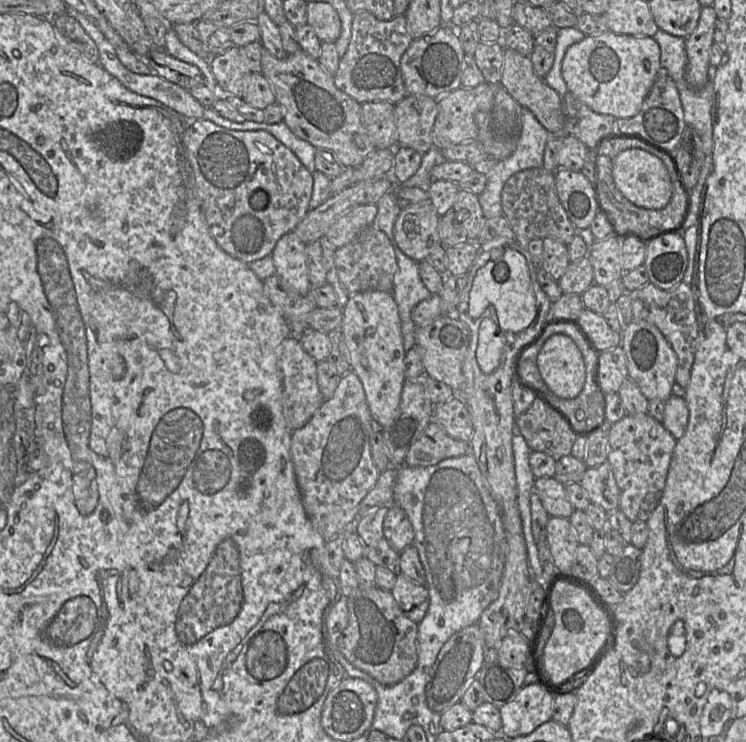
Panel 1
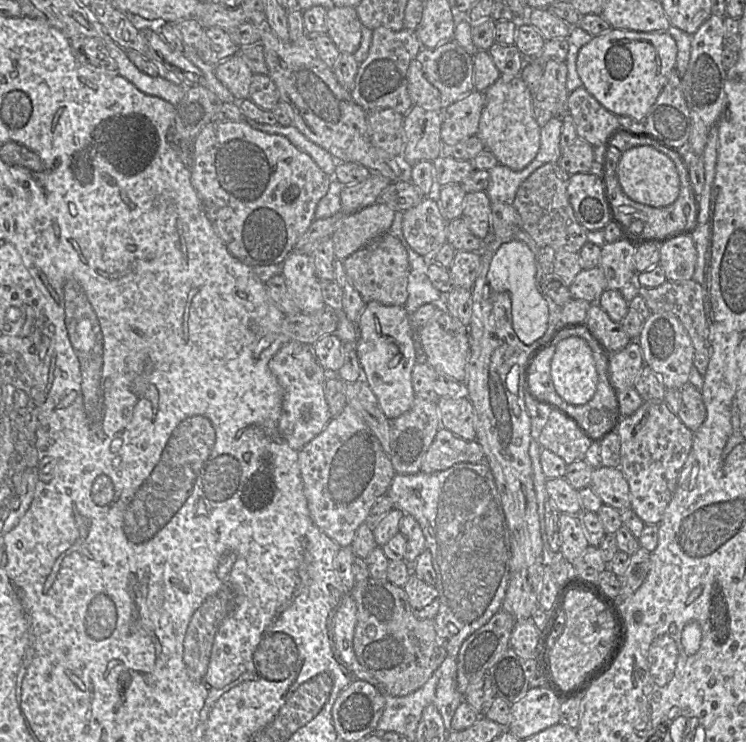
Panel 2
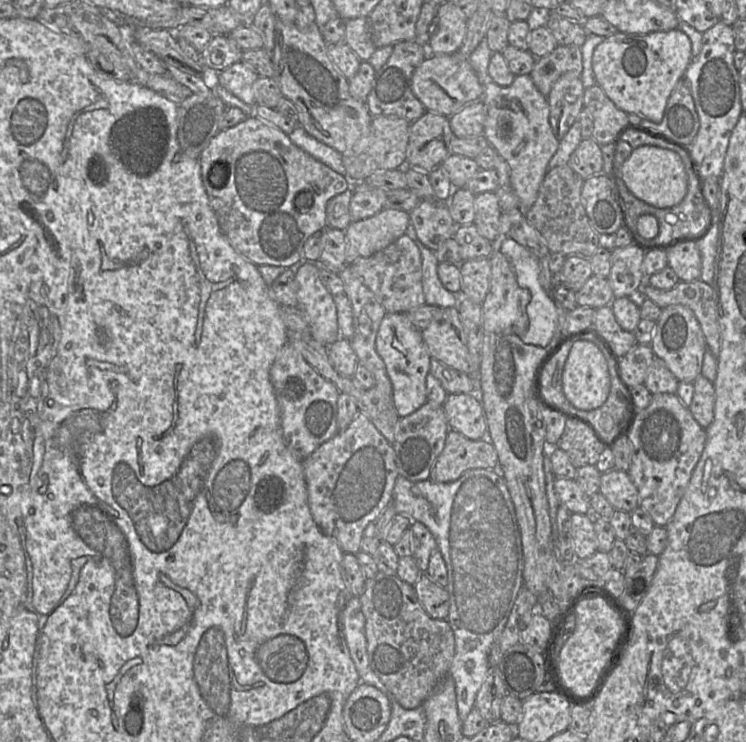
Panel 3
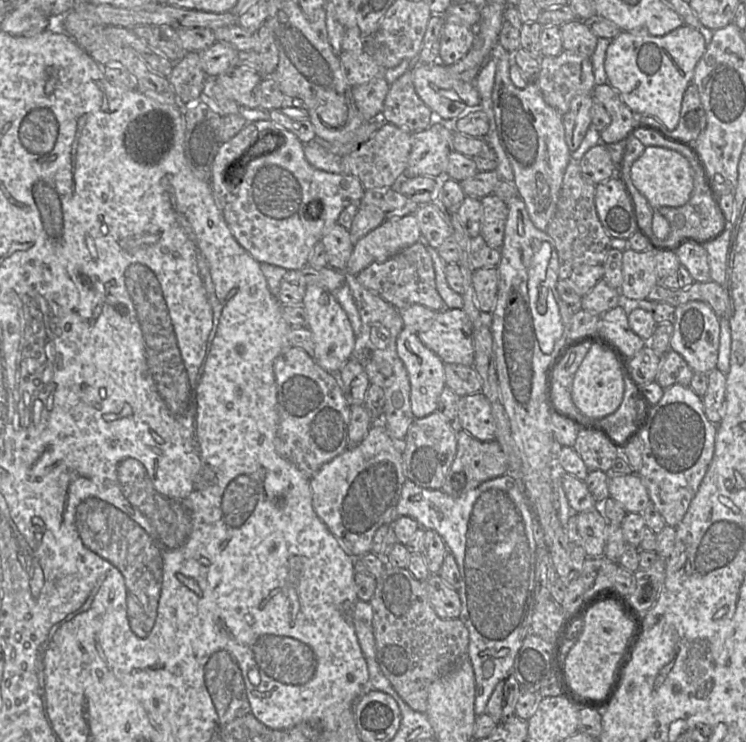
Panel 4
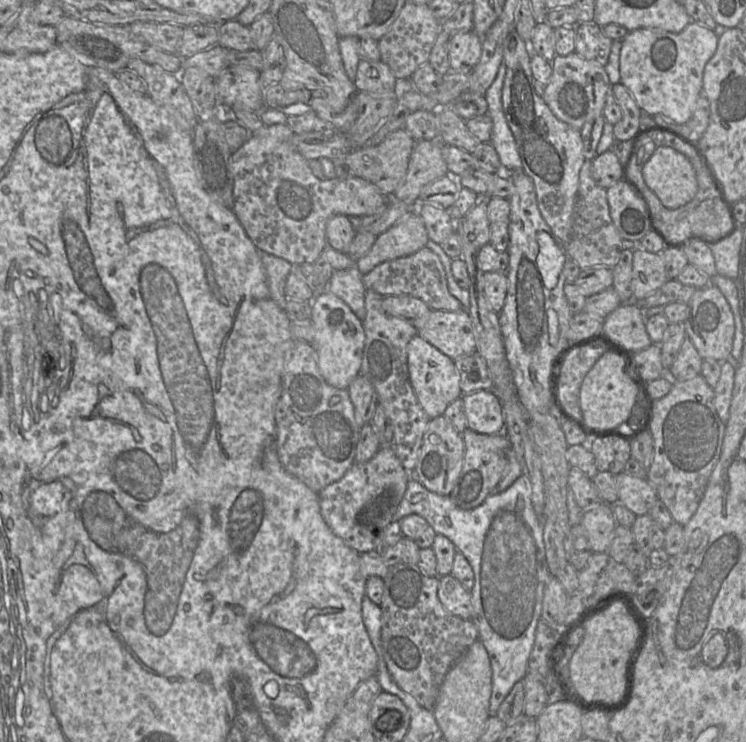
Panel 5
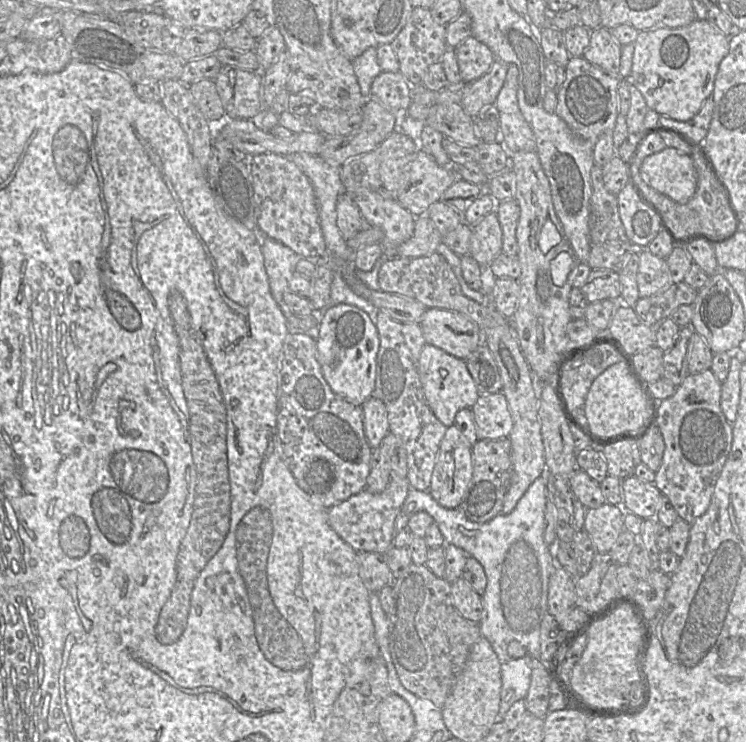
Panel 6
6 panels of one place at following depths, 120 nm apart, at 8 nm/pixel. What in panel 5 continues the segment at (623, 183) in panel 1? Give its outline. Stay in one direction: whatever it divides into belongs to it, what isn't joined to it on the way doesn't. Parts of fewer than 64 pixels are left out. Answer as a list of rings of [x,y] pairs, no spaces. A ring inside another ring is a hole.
[[[658,146],[642,168],[648,188],[667,209],[677,209],[697,193],[697,178],[691,161],[669,146]]]

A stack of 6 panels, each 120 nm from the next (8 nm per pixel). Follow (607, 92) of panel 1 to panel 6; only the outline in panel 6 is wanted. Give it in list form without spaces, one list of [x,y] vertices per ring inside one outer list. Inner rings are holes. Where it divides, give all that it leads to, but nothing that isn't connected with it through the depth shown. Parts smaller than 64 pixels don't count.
[[[696,19],[688,26],[681,28],[659,28],[655,30],[648,30],[639,32],[639,35],[634,42],[634,52],[632,59],[631,73],[627,78],[628,81],[642,94],[646,104],[650,110],[656,111],[660,116],[666,116],[677,121],[689,121],[692,119],[702,108],[703,104],[712,96],[715,78],[719,69],[719,65],[724,57],[729,52],[729,39],[721,30],[707,20]]]

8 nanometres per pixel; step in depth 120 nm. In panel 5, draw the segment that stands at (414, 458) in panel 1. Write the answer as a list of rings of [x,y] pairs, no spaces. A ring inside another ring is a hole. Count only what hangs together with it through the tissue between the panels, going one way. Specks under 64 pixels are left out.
[[[468,428],[462,433],[462,438],[465,445],[463,465],[449,496],[460,508],[472,510],[496,493],[496,487],[509,463],[511,443],[505,434],[485,435]]]

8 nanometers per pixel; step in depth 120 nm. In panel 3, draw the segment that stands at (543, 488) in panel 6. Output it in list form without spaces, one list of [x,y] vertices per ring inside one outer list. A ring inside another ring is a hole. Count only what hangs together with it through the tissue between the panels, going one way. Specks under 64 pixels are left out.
[[[469,469],[453,482],[427,479],[412,482],[399,475],[392,506],[396,513],[421,522],[433,534],[447,568],[446,590],[450,607],[447,617],[455,638],[455,655],[449,676],[455,683],[457,709],[463,721],[475,708],[478,691],[489,673],[489,653],[505,628],[517,595],[523,585],[524,550],[520,526],[506,482],[499,469]]]

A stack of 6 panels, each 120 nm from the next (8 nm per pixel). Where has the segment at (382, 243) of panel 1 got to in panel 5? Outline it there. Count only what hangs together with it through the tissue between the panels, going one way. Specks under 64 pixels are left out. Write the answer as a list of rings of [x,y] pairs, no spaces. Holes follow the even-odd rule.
[[[428,247],[417,252],[383,262],[377,265],[362,278],[365,288],[380,296],[408,295],[419,298],[433,311],[459,311],[463,310],[460,301],[448,290],[447,277],[438,255]]]

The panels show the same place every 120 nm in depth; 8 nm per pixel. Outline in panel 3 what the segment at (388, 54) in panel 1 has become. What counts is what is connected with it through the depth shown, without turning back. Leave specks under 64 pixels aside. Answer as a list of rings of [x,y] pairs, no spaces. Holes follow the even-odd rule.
[[[415,40],[402,41],[392,47],[392,53],[387,62],[379,70],[375,70],[372,88],[365,104],[372,117],[396,116],[411,124],[426,112],[422,103],[412,93],[412,74],[424,58],[432,53],[428,52],[427,45],[419,45]]]

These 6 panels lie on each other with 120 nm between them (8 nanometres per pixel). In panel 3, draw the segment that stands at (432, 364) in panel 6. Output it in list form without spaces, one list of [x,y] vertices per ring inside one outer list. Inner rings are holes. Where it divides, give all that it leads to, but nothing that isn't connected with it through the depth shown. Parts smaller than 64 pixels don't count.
[[[386,313],[377,332],[375,347],[391,381],[397,414],[402,418],[415,412],[427,402],[426,377],[430,373],[431,361],[421,331],[411,323],[407,313]]]

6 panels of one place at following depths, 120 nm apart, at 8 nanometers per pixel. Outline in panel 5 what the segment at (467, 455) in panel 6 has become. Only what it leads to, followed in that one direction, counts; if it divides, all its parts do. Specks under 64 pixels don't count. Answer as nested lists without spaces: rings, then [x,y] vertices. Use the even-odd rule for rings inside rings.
[[[442,415],[430,419],[411,477],[419,481],[427,490],[449,496],[462,469],[464,449],[462,434],[447,418]]]

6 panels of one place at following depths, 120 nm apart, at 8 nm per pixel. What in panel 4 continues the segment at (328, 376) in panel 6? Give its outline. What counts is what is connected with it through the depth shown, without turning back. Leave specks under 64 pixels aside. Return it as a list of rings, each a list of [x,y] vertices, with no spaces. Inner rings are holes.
[[[307,285],[302,305],[306,312],[306,326],[313,334],[314,360],[324,370],[337,374],[352,357],[356,340],[346,312],[331,292],[317,285]]]

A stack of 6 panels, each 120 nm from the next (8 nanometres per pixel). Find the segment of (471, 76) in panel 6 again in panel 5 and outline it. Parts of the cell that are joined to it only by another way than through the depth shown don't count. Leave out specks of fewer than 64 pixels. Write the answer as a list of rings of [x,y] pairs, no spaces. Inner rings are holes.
[[[457,32],[448,41],[449,63],[452,71],[471,72],[482,53],[482,37],[476,32]]]

